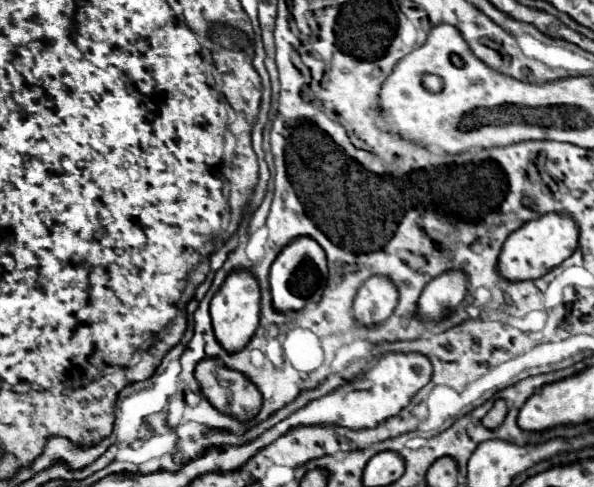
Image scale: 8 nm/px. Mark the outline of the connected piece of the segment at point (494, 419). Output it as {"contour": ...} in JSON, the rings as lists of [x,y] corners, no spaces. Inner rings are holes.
{"contour":[[[495,400],[493,408],[487,412],[487,416],[481,422],[483,422],[485,428],[495,430],[495,428],[499,428],[503,424],[505,416],[507,416],[507,404],[505,404],[505,400]]]}

